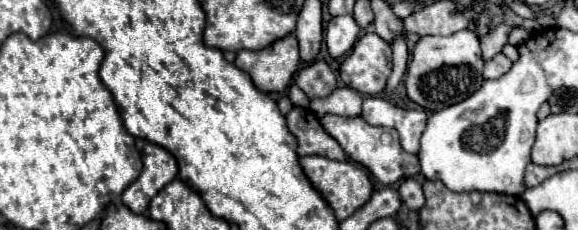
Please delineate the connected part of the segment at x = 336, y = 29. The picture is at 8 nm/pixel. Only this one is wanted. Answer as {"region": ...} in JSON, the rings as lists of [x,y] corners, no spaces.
{"region":[[[353,16],[331,18],[331,22],[329,22],[329,26],[327,26],[327,36],[325,36],[329,54],[331,54],[333,58],[339,58],[339,56],[343,56],[345,52],[349,52],[351,46],[357,42],[359,30],[361,30],[361,28],[357,26],[357,22],[355,22]]]}

